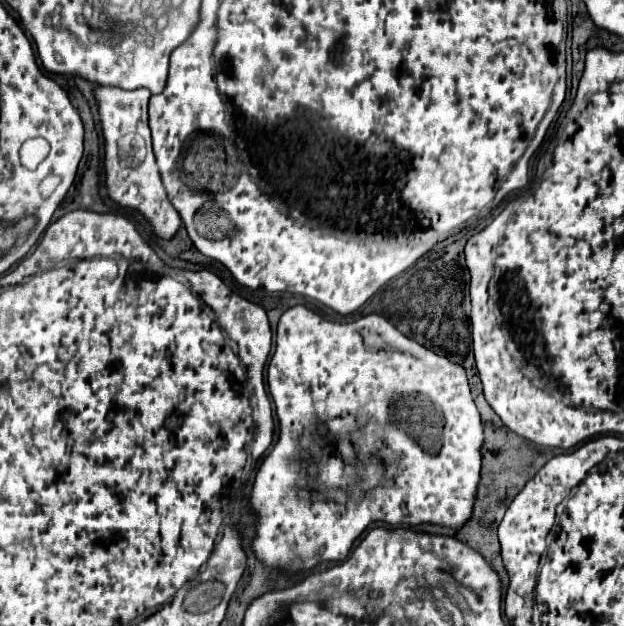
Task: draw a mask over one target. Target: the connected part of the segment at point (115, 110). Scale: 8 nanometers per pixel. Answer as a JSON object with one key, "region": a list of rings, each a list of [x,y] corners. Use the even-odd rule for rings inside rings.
{"region":[[[96,86],[94,100],[98,104],[100,126],[104,136],[104,172],[106,190],[112,202],[124,208],[138,210],[146,222],[152,226],[156,238],[172,240],[182,226],[182,220],[174,206],[168,202],[166,190],[160,180],[156,158],[152,152],[150,128],[148,128],[148,100],[150,92],[146,88],[122,90],[112,86]]]}

